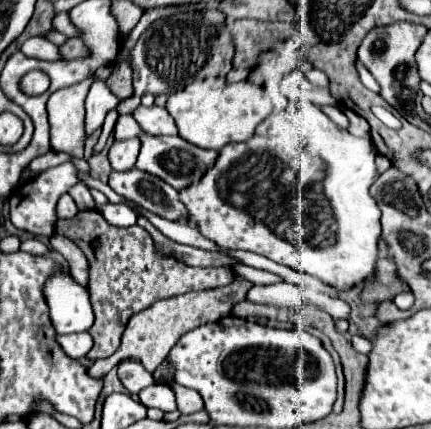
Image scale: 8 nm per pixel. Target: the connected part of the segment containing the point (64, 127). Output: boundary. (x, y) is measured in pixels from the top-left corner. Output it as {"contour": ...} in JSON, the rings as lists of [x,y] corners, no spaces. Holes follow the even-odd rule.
{"contour":[[[115,64],[102,66],[93,78],[88,77],[80,83],[55,90],[47,100],[49,124],[51,124],[51,148],[59,152],[73,154],[75,158],[83,158],[83,118],[85,118],[85,96],[95,79],[106,80]],[[73,134],[79,134],[79,140],[73,142]]]}

